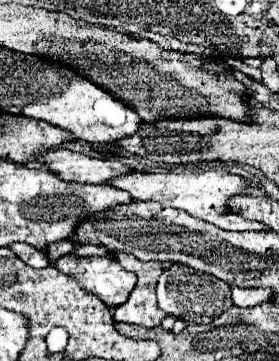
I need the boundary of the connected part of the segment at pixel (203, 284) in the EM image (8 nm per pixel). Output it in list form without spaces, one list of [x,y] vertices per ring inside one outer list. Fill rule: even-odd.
[[[173,264],[171,268],[163,270],[163,274],[159,276],[157,282],[157,300],[159,300],[159,308],[175,318],[181,318],[185,322],[209,322],[213,316],[223,314],[225,310],[229,310],[233,306],[231,298],[229,298],[229,286],[225,282],[221,282],[219,278],[215,278],[213,274],[205,274],[205,272],[197,272],[185,264]]]

